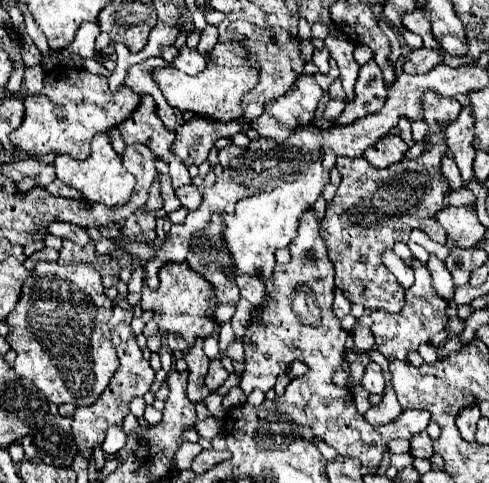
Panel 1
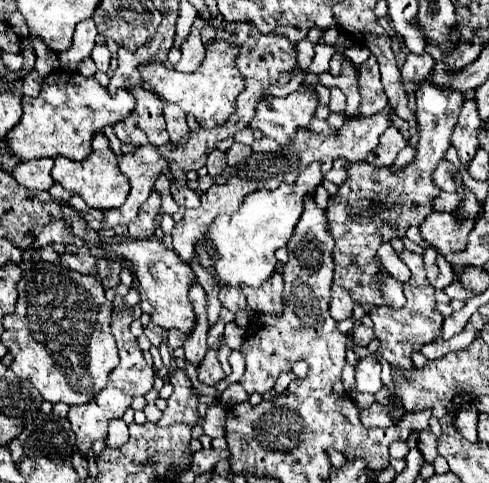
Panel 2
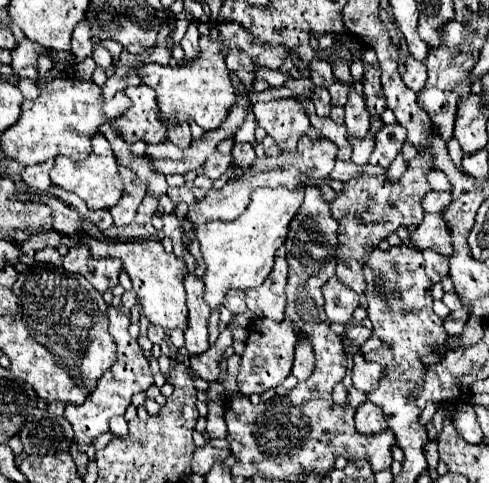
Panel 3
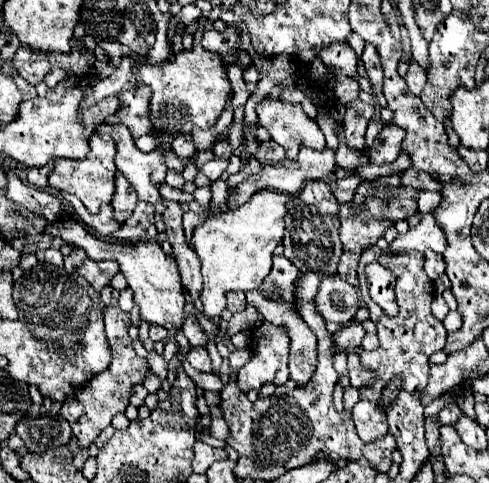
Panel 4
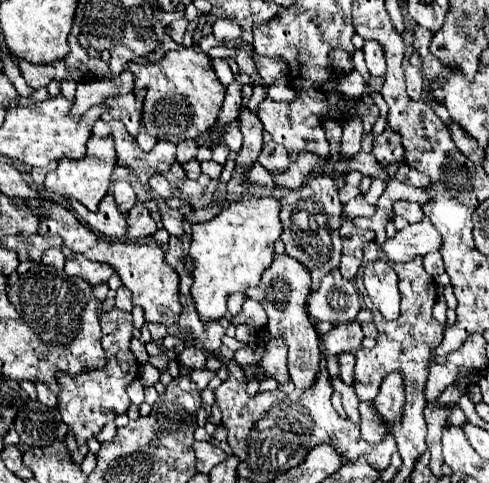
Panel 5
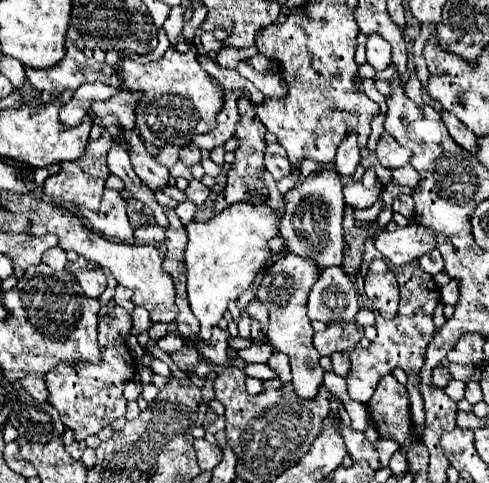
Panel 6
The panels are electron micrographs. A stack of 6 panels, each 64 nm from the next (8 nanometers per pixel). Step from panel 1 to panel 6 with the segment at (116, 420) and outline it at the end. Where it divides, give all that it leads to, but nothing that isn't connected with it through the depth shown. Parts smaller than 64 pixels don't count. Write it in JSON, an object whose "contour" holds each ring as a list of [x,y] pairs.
{"contour":[[[114,306],[98,320],[98,343],[101,345],[102,362],[100,364],[58,364],[52,372],[46,374],[46,384],[50,390],[50,402],[60,412],[64,424],[74,432],[74,440],[82,442],[84,438],[98,434],[106,424],[112,424],[116,418],[126,414],[128,400],[124,398],[124,384],[134,378],[136,362],[126,346],[126,338],[132,330],[132,316],[120,306]]]}

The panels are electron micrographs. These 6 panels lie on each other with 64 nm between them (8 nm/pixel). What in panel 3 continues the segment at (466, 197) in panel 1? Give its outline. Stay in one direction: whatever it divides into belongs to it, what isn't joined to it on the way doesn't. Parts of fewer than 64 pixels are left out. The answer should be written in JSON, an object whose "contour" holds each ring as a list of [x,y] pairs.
{"contour":[[[428,192],[426,198],[422,200],[422,206],[426,212],[442,212],[452,200],[450,196],[452,196],[450,192]]]}

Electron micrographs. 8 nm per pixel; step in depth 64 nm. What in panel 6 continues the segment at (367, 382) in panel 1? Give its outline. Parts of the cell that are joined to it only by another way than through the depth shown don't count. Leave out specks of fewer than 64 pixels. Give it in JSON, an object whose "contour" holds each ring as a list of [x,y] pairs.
{"contour":[[[340,352],[332,354],[332,366],[334,366],[334,372],[338,376],[346,376],[348,370],[350,370],[350,356],[344,354],[344,352],[342,354]]]}

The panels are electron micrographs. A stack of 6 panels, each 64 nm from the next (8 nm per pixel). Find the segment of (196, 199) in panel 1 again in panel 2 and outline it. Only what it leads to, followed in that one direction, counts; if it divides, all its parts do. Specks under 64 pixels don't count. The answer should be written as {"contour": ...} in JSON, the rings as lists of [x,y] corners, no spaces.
{"contour":[[[172,182],[170,190],[172,190],[172,196],[174,196],[174,200],[176,200],[178,206],[184,206],[184,208],[196,208],[196,206],[200,206],[200,196],[194,190],[190,190],[186,184]]]}

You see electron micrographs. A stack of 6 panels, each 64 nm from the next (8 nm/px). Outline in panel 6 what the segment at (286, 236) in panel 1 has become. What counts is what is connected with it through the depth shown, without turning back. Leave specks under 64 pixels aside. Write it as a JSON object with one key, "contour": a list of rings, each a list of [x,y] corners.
{"contour":[[[236,202],[206,222],[190,222],[186,226],[186,234],[188,234],[188,246],[184,252],[184,264],[188,270],[188,300],[194,316],[202,324],[200,338],[208,342],[212,328],[224,316],[228,302],[236,300],[252,284],[252,280],[256,278],[256,272],[260,272],[268,256],[272,254],[268,240],[278,236],[278,212],[268,204],[254,206],[248,202]]]}

